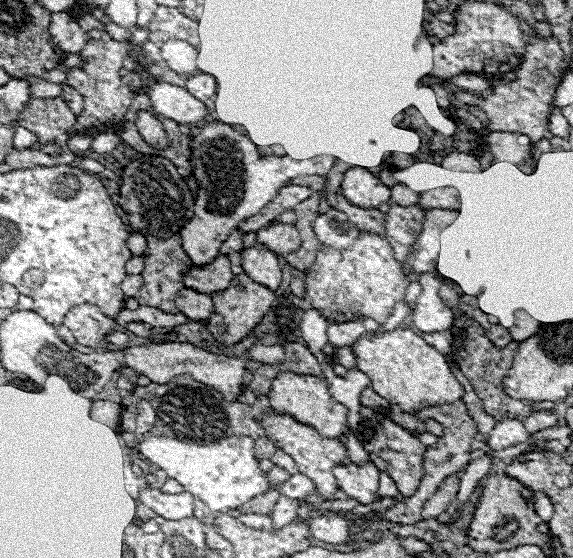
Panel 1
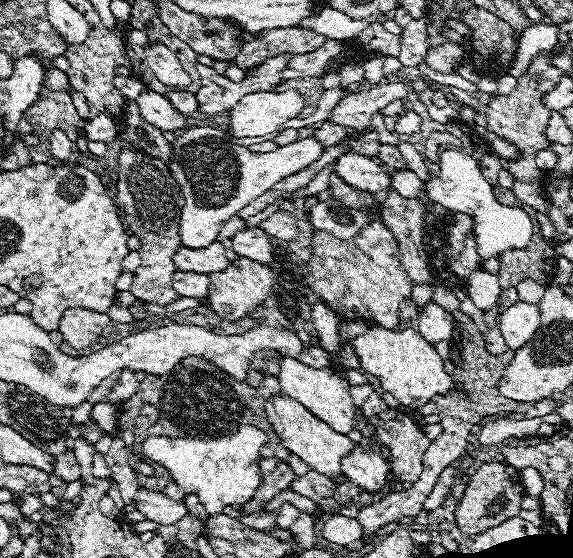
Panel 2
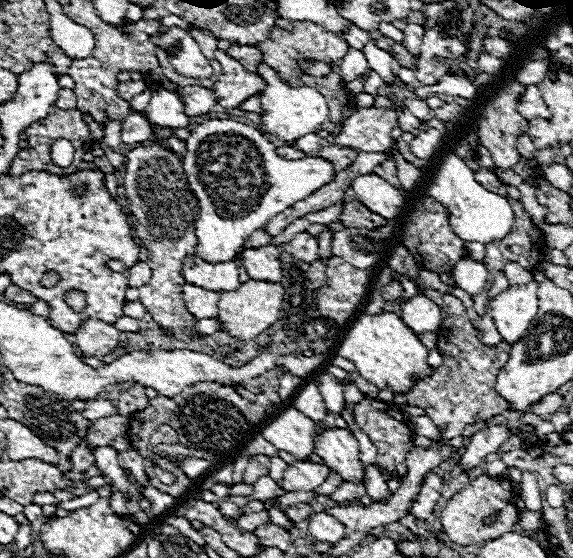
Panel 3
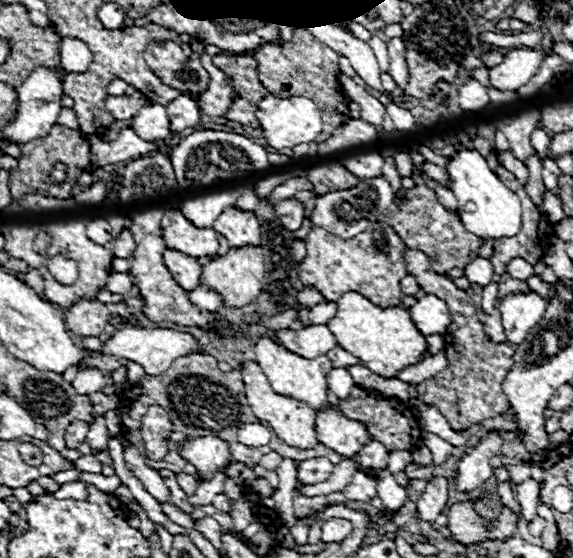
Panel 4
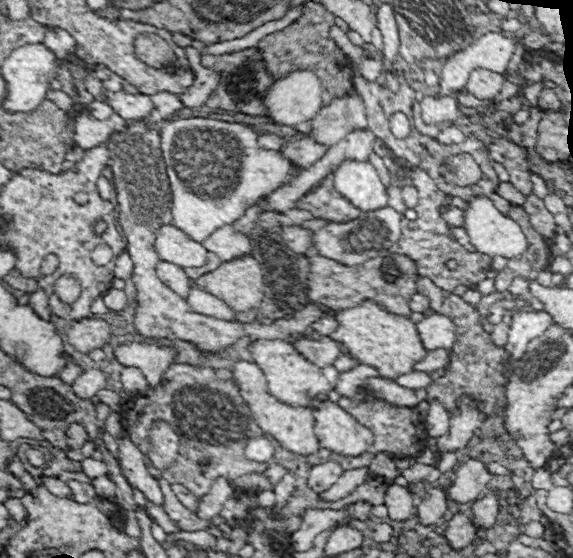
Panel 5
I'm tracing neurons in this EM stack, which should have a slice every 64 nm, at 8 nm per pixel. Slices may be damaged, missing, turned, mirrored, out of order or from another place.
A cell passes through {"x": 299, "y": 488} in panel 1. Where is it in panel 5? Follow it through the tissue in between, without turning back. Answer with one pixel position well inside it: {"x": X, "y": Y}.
{"x": 320, "y": 478}

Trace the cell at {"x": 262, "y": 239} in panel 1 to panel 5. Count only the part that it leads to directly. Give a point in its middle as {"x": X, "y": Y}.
{"x": 298, "y": 238}

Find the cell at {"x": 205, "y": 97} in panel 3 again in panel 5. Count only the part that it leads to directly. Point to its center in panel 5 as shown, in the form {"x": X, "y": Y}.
{"x": 166, "y": 103}

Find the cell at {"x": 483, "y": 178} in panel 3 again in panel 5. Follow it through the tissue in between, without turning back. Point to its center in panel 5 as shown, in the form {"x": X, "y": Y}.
{"x": 538, "y": 257}

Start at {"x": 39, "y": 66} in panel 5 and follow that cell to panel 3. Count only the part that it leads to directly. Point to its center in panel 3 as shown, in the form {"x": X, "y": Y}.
{"x": 39, "y": 90}

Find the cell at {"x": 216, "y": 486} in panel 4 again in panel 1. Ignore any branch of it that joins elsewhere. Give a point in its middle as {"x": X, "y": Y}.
{"x": 185, "y": 548}

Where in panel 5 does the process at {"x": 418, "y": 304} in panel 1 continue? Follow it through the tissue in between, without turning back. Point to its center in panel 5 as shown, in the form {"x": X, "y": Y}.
{"x": 436, "y": 332}

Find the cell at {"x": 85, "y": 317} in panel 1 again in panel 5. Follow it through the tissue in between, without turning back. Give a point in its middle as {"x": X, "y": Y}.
{"x": 92, "y": 333}

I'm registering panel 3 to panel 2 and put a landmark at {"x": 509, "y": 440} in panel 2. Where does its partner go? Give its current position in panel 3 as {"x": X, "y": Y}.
{"x": 508, "y": 444}

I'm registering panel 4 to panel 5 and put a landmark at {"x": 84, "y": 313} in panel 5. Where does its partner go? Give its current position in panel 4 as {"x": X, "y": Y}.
{"x": 83, "y": 297}

